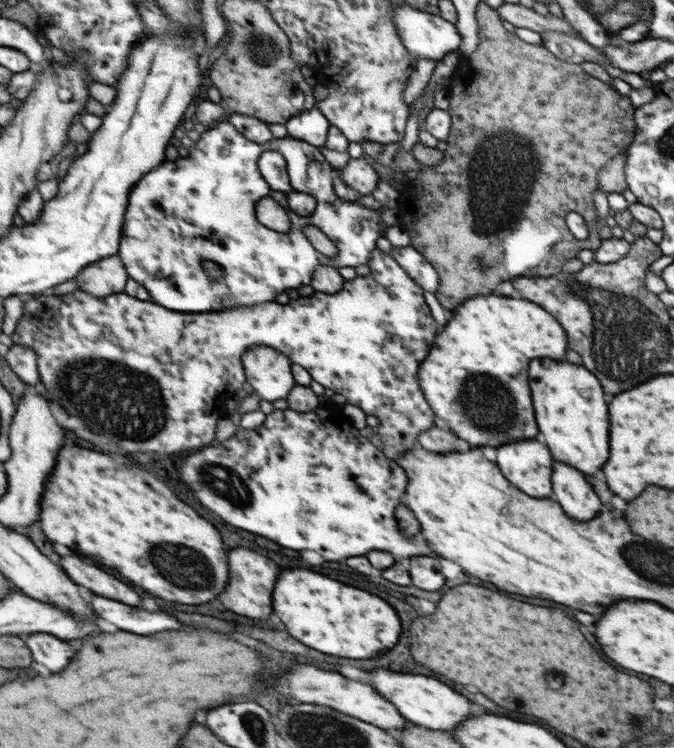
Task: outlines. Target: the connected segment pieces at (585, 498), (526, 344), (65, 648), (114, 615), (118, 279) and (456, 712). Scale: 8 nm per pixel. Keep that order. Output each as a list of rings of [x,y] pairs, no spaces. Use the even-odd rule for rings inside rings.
[[[553,462],[553,496],[565,506],[565,514],[571,514],[571,518],[577,520],[589,520],[601,510],[601,504],[583,474],[561,462]]]
[[[501,296],[469,298],[469,302],[461,306],[461,310],[453,310],[453,318],[449,318],[441,334],[437,334],[437,346],[429,350],[425,366],[421,366],[422,391],[425,390],[425,399],[428,400],[438,424],[453,428],[450,431],[457,438],[469,442],[470,446],[497,448],[501,444],[533,438],[537,434],[537,426],[533,422],[531,396],[527,388],[527,362],[533,358],[561,360],[565,352],[565,335],[561,326],[553,320],[553,316],[549,316],[533,302]]]
[[[21,633],[20,638],[31,648],[35,662],[45,664],[53,672],[63,670],[71,662],[71,654],[77,654],[71,644],[47,633]]]
[[[103,596],[93,598],[93,610],[97,610],[101,618],[117,624],[121,630],[127,630],[131,634],[141,634],[141,636],[149,636],[149,634],[163,632],[163,630],[177,630],[181,626],[169,614],[143,612],[139,608],[133,608],[129,604],[109,600]]]
[[[113,255],[89,265],[77,278],[77,288],[97,297],[107,297],[126,290],[129,271],[123,259],[119,255]]]
[[[375,668],[369,672],[369,684],[373,690],[381,690],[397,710],[401,710],[407,723],[422,726],[431,730],[449,732],[456,730],[455,724],[462,724],[463,718],[471,712],[471,702],[463,696],[457,696],[451,688],[437,682],[435,678],[419,676],[419,674],[399,674],[385,668]]]

